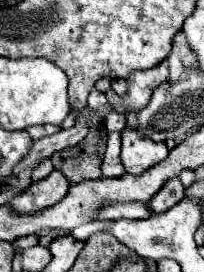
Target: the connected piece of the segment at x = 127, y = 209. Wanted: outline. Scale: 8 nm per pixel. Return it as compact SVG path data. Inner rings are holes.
M118 203L100 209L98 219L148 219L152 211L146 203Z

